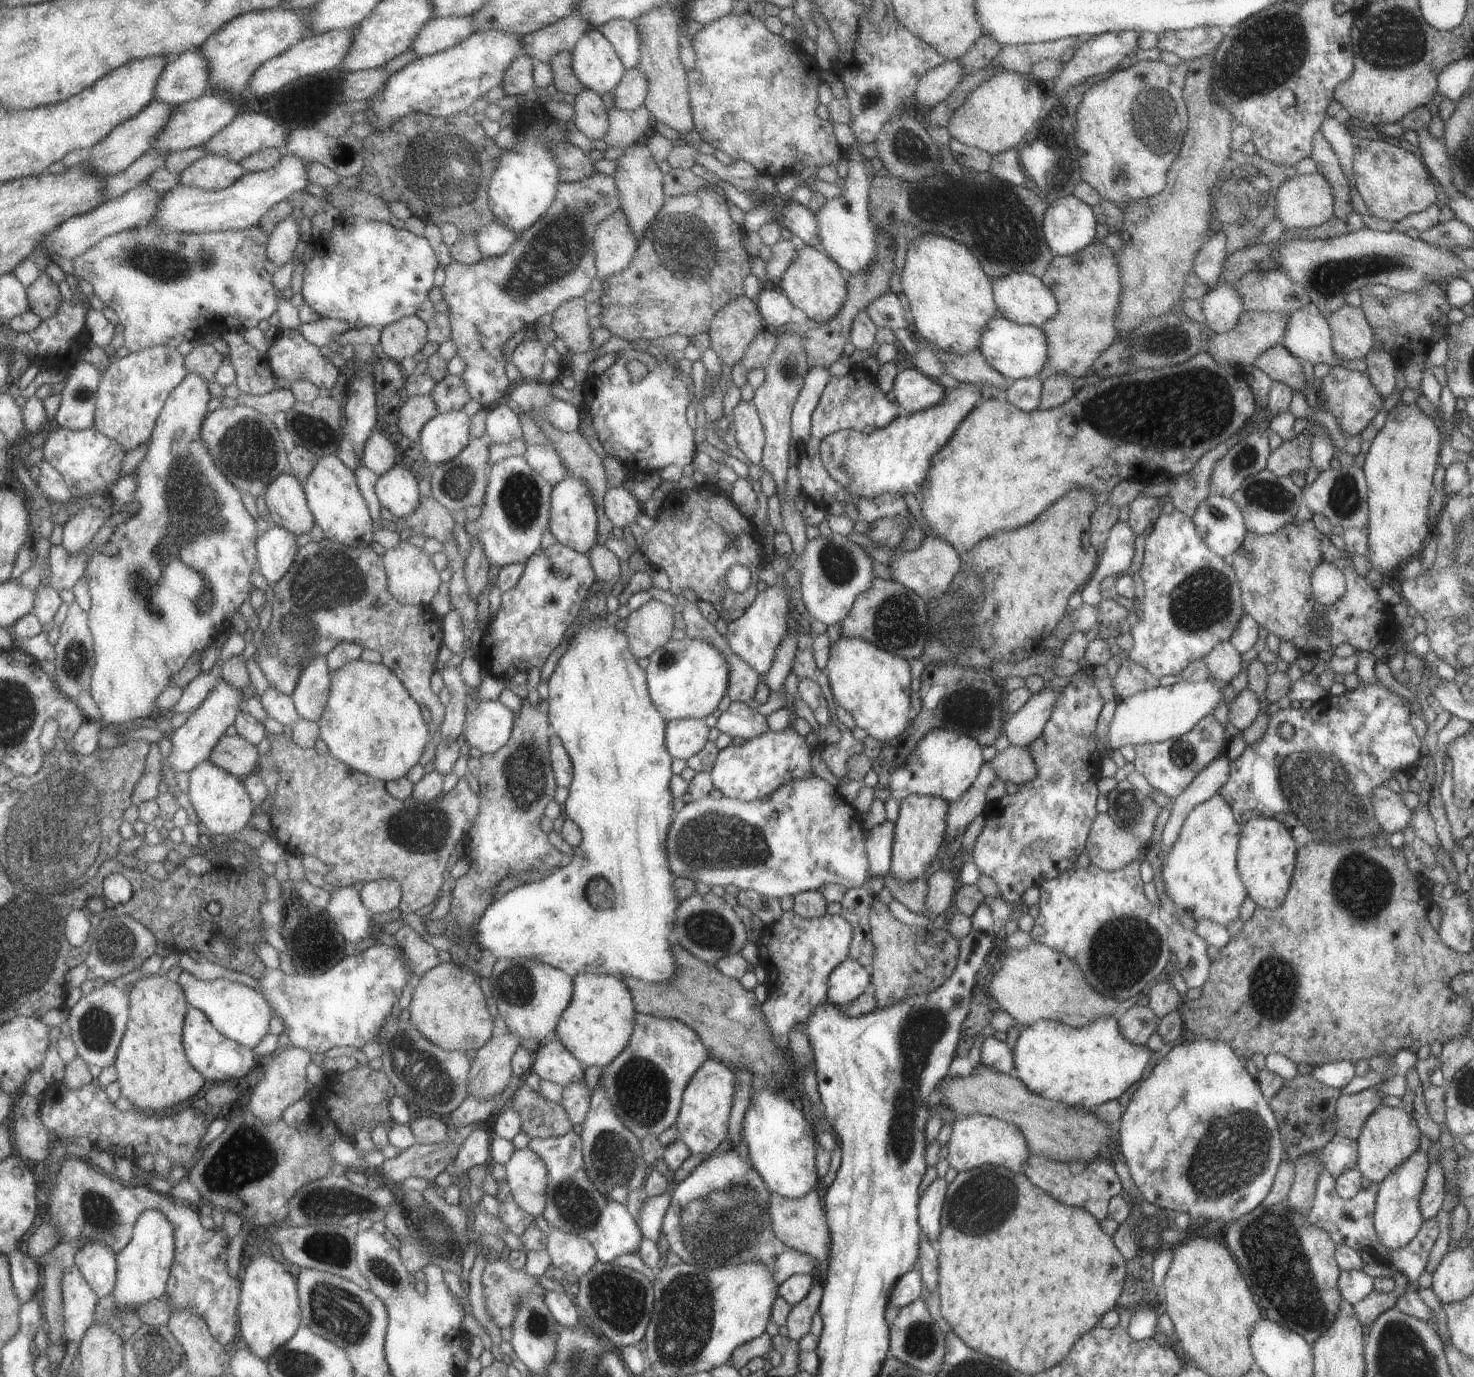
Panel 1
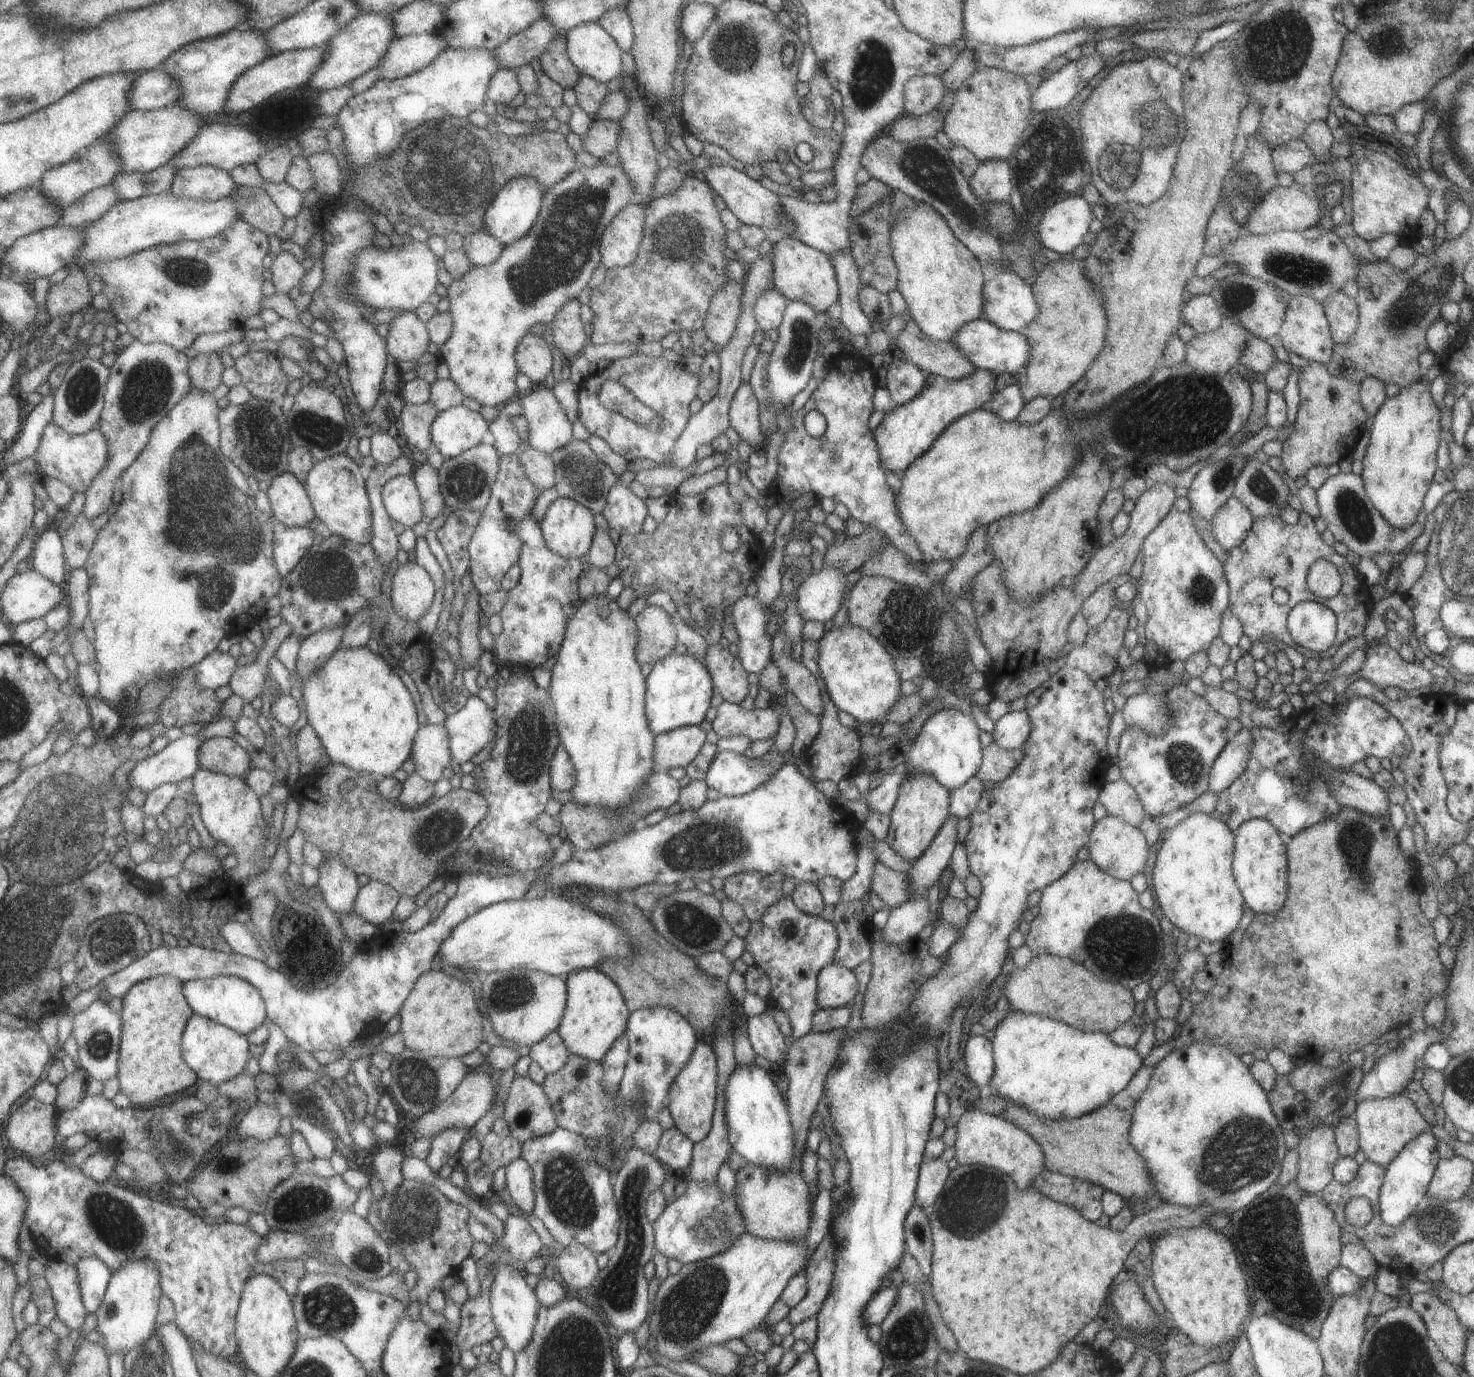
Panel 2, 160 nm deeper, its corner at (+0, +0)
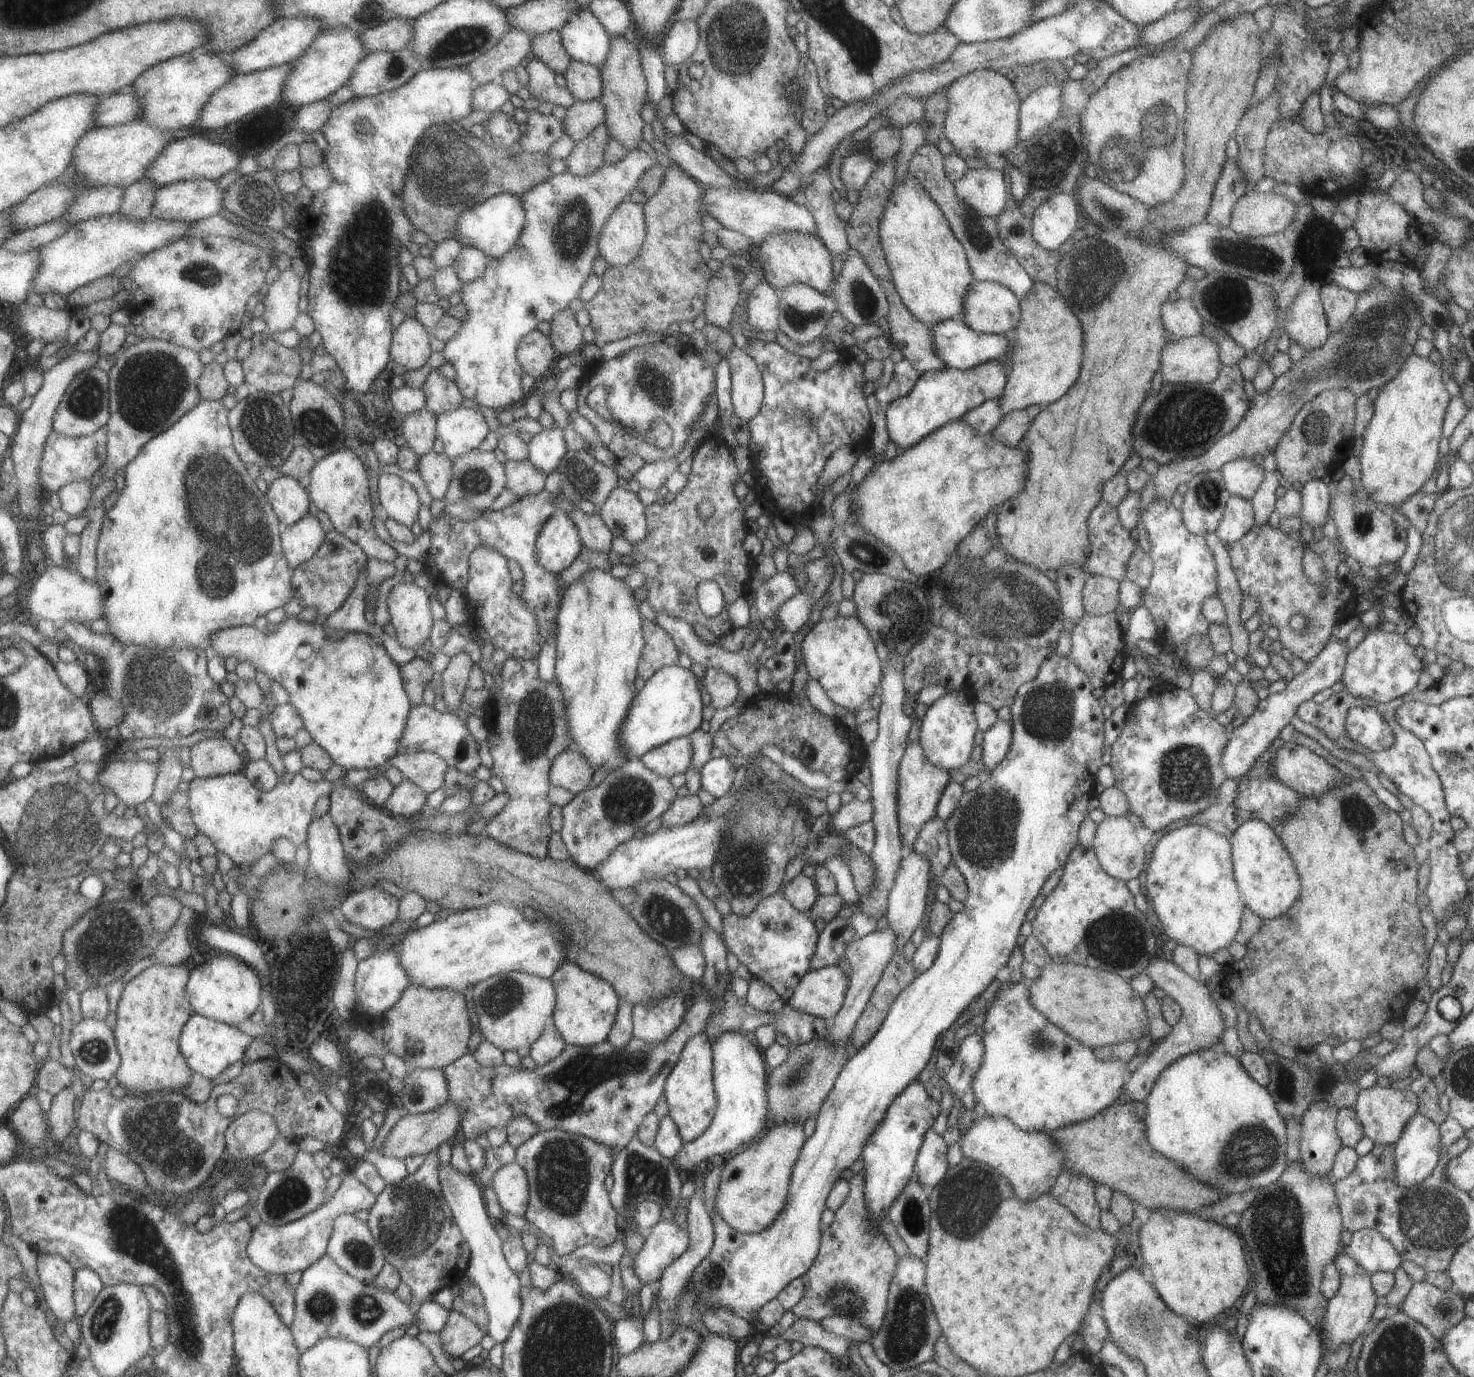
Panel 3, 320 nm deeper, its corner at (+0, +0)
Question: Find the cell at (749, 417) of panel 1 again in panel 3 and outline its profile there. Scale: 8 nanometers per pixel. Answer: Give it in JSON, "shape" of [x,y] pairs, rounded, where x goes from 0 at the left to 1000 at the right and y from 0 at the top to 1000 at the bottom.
{"shape":[[[499,251],[493,259],[497,300],[507,306],[515,299],[518,287],[517,273],[512,262]]]}

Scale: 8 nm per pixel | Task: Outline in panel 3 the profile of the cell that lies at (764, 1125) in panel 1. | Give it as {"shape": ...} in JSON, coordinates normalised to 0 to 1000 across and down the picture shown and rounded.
{"shape":[[[501,749],[488,749],[482,756],[483,764],[483,782],[486,796],[486,805],[481,818],[472,827],[463,830],[455,844],[462,851],[472,850],[474,844],[481,840],[495,840],[504,835],[511,829],[515,828],[520,821],[520,811],[520,780],[520,773],[516,763]]]}

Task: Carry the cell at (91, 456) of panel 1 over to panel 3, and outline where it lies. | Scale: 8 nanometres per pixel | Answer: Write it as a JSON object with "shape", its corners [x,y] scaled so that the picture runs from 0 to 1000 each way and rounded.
{"shape":[[[67,312],[61,316],[46,317],[37,312],[33,318],[27,338],[27,351],[32,358],[39,358],[44,352],[51,349],[61,349],[73,336],[73,312]]]}

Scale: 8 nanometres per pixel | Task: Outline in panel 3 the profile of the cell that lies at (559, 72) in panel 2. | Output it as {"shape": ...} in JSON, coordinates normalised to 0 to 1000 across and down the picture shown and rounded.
{"shape":[[[372,23],[362,26],[360,29],[360,37],[364,43],[368,44],[376,53],[382,54],[387,41],[381,32],[378,23]]]}

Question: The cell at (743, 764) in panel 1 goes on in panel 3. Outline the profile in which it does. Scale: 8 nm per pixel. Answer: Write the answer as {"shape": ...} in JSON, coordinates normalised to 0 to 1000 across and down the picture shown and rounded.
{"shape":[[[493,549],[481,551],[474,560],[475,572],[485,580],[494,575],[499,561]]]}

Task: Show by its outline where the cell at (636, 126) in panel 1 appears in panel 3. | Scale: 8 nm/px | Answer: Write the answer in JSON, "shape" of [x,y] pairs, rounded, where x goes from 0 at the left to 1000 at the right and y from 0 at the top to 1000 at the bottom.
{"shape":[[[410,89],[406,90],[398,102],[390,104],[387,110],[381,116],[385,125],[391,129],[401,126],[408,118],[408,110],[410,108],[412,94]]]}

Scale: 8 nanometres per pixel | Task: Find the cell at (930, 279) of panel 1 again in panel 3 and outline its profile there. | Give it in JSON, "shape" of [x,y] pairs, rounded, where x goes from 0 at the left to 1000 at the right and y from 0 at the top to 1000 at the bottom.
{"shape":[[[618,126],[607,131],[596,158],[596,172],[604,196],[604,203],[615,225],[630,238],[635,234],[653,229],[653,218],[660,203],[653,182],[644,166],[643,160],[632,145],[625,133]]]}

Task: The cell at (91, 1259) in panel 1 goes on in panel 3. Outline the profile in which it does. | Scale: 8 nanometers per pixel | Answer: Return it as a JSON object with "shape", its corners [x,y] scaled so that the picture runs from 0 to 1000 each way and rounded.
{"shape":[[[58,920],[52,922],[50,942],[53,958],[62,950],[66,940],[71,935],[70,929],[63,922]]]}

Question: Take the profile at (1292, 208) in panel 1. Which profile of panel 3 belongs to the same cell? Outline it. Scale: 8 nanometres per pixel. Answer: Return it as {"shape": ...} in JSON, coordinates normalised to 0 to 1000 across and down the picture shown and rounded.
{"shape":[[[846,139],[838,146],[833,165],[843,174],[864,171],[874,163],[879,149],[862,139]]]}

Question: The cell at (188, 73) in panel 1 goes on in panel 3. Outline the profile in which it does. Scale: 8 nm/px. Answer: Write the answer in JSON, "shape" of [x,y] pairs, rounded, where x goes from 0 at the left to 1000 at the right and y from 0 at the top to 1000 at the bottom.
{"shape":[[[90,64],[69,70],[65,78],[65,92],[76,92],[84,91],[96,84],[96,77]]]}

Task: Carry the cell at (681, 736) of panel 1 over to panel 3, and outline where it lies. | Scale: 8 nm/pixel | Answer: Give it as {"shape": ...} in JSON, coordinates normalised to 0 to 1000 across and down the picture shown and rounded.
{"shape":[[[462,535],[443,542],[434,551],[446,564],[453,566],[468,558],[468,545],[467,536]]]}

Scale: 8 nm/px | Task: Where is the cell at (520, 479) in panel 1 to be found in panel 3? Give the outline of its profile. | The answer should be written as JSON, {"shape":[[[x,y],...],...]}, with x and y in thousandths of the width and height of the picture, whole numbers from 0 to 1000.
{"shape":[[[328,396],[319,404],[318,423],[315,428],[319,437],[319,446],[325,455],[331,460],[336,471],[340,471],[344,477],[353,479],[364,479],[366,471],[366,455],[363,447],[347,429],[344,406],[336,397]]]}

